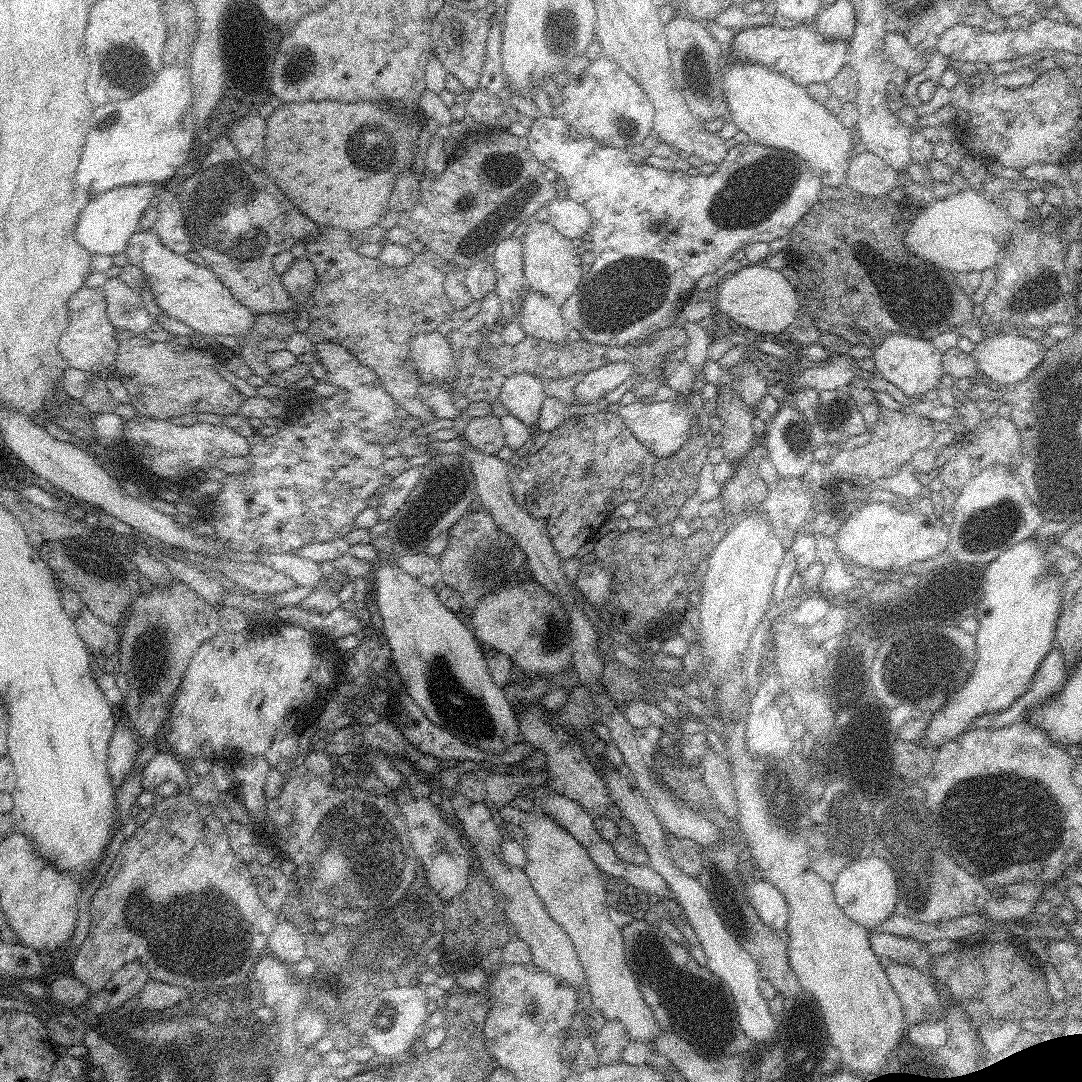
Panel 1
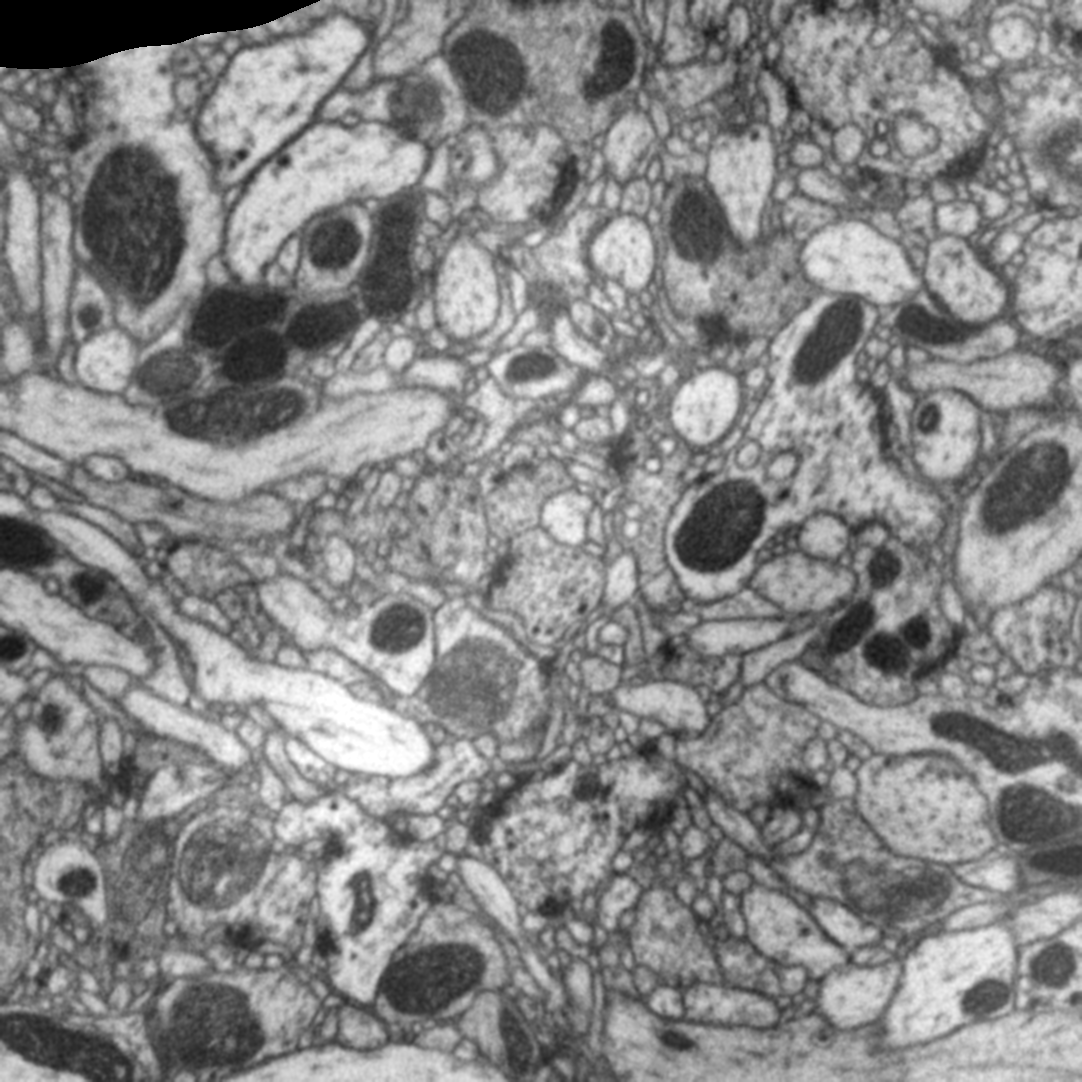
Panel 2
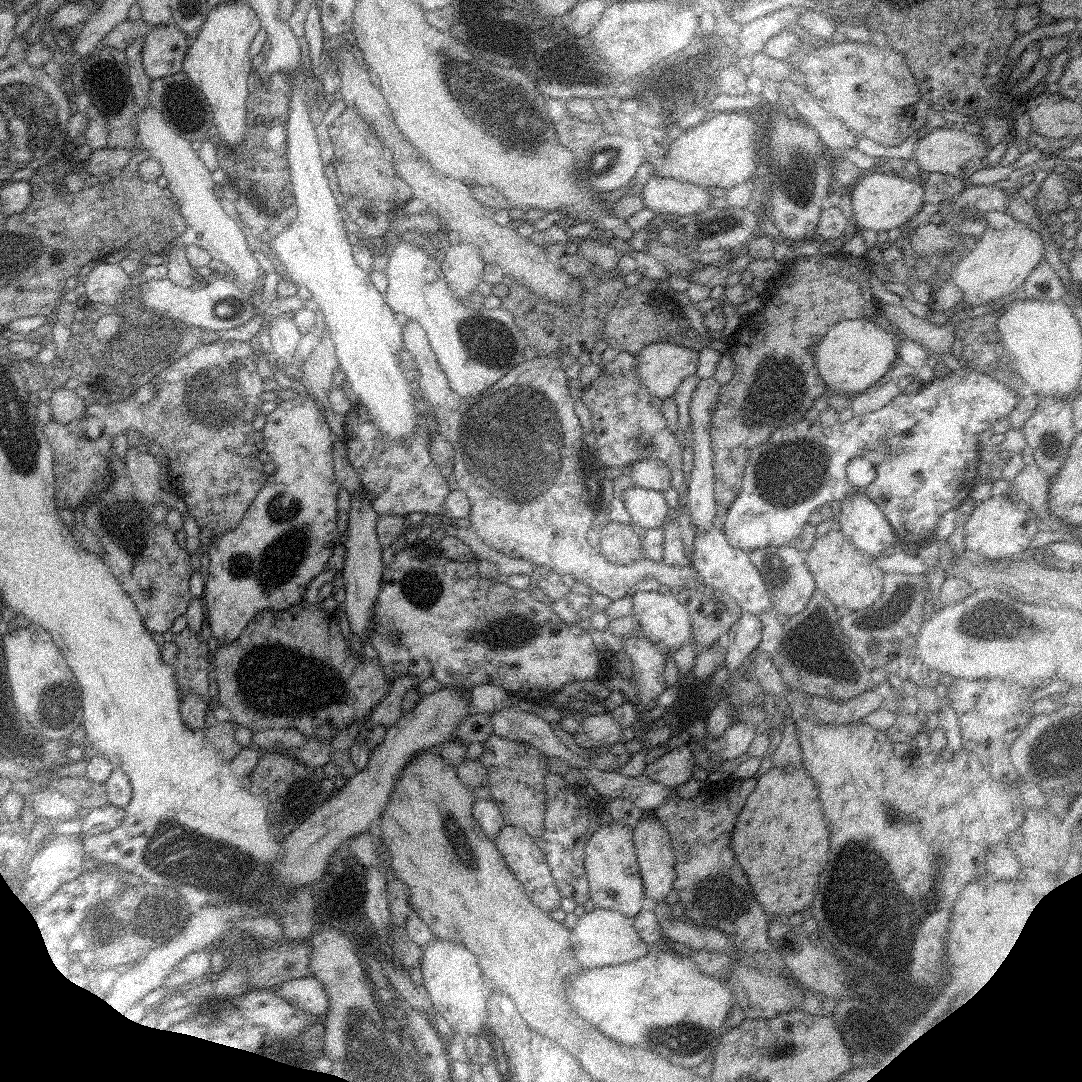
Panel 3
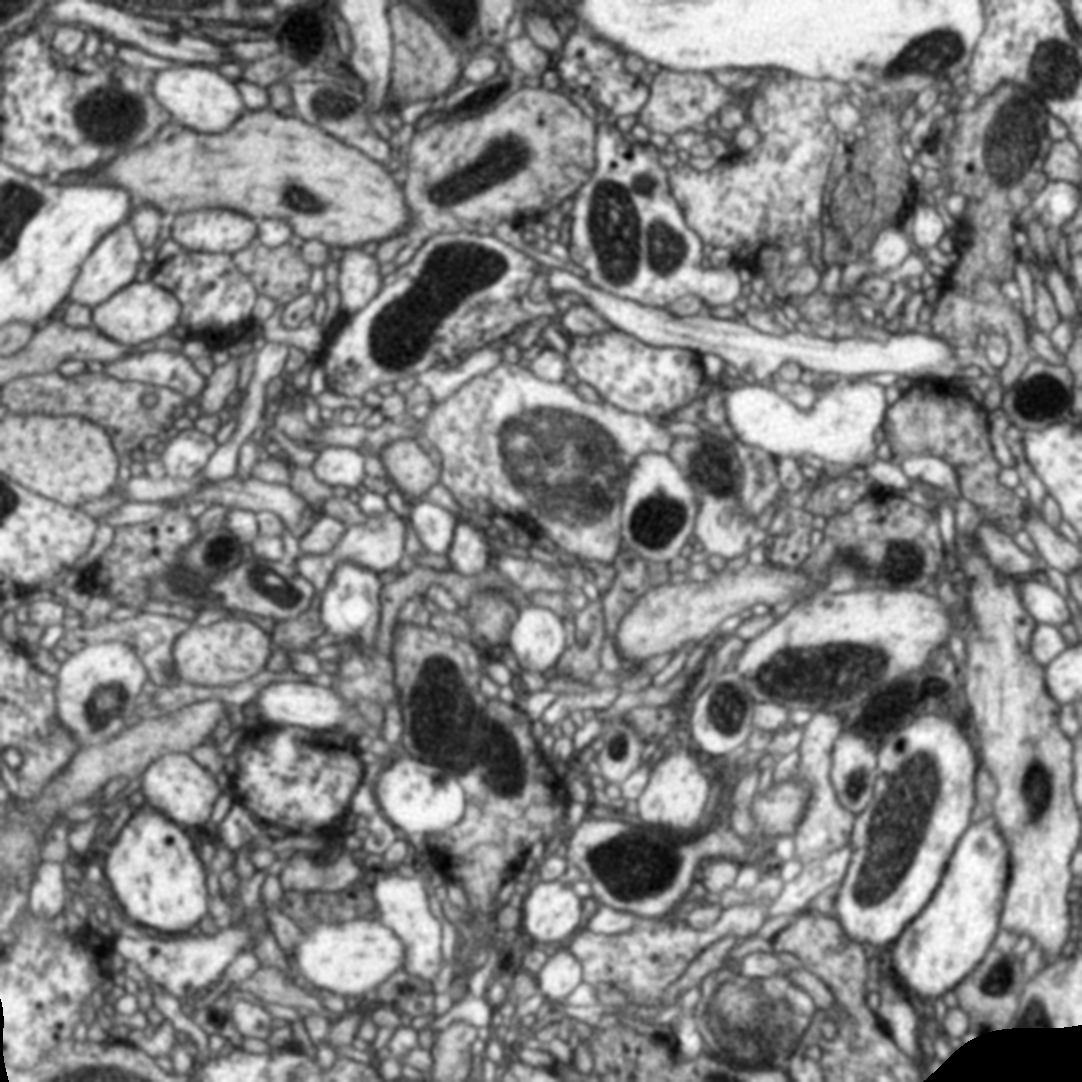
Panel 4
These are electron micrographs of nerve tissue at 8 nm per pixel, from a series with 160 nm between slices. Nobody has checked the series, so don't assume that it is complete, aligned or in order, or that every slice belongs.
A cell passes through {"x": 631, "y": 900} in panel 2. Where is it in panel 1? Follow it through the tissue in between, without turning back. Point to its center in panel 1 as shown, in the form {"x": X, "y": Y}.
{"x": 160, "y": 453}

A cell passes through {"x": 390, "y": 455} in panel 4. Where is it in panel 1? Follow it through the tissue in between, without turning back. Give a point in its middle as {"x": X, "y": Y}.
{"x": 484, "y": 432}

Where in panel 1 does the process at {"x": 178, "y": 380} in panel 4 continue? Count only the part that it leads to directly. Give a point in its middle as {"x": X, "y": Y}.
{"x": 169, "y": 227}

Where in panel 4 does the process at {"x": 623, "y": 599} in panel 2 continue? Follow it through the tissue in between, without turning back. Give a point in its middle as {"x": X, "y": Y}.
{"x": 470, "y": 550}

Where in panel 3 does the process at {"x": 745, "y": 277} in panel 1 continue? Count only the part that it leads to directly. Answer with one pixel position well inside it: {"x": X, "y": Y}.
{"x": 853, "y": 356}

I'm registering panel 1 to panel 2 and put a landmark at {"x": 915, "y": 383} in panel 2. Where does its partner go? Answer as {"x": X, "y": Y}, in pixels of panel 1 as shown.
{"x": 668, "y": 131}

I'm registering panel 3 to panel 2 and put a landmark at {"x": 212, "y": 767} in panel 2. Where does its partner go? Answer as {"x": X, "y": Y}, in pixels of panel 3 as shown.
{"x": 269, "y": 323}

